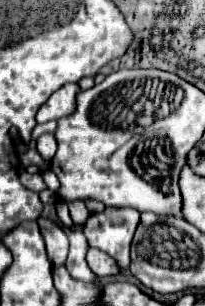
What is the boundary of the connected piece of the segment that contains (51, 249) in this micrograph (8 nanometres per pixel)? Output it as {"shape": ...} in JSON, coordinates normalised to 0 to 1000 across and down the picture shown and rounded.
{"shape":[[[190,712],[180,725],[190,725],[200,765],[210,765],[210,784],[229,804],[229,837],[249,850],[249,863],[259,869],[312,866],[337,824],[327,765],[298,748],[298,739],[278,739],[268,725],[249,725],[229,712]]]}

